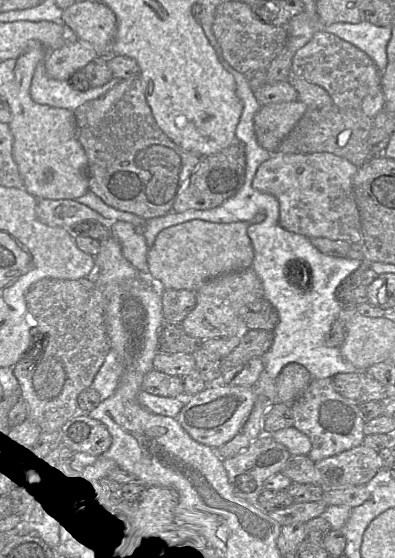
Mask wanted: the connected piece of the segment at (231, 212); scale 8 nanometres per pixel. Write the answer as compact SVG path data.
M223 58L219 60L222 66L233 75L236 93L242 102L242 114L236 128L236 142L242 143L245 147L246 178L243 187L235 196L213 209L187 210L183 213L170 212L165 216L148 220L110 207L92 192L87 192L75 200L98 212L105 219L124 221L135 227L141 227L149 248L154 245L157 235L162 230L187 221L245 223L254 249L252 269L261 281L263 298L268 300L279 314L279 322L273 330L273 343L261 357L264 371L275 381L289 363L303 365L313 379L332 378L338 373L359 371L343 358L339 347L329 347L325 340L334 321L342 313L342 307L336 299L336 288L360 267L362 261L322 254L311 244L309 238L290 232L280 225L278 200L253 187L253 179L258 167L272 156L272 153L258 144L254 132L254 116L260 109L261 103L256 99L246 76L235 71Z

